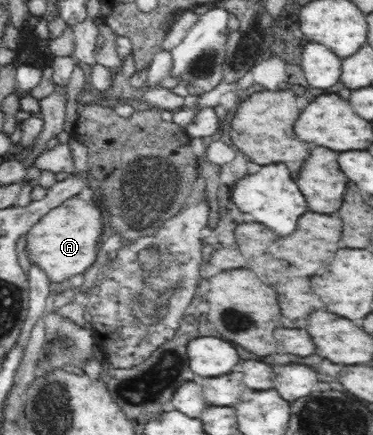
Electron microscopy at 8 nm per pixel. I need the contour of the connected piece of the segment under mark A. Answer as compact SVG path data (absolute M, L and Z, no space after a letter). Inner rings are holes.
M78 196L57 206L26 232L25 250L28 260L38 266L48 276L50 282L57 282L57 284L71 276L84 274L95 262L98 251L95 248L99 244L98 240L102 232L100 212L93 200L85 202Z

